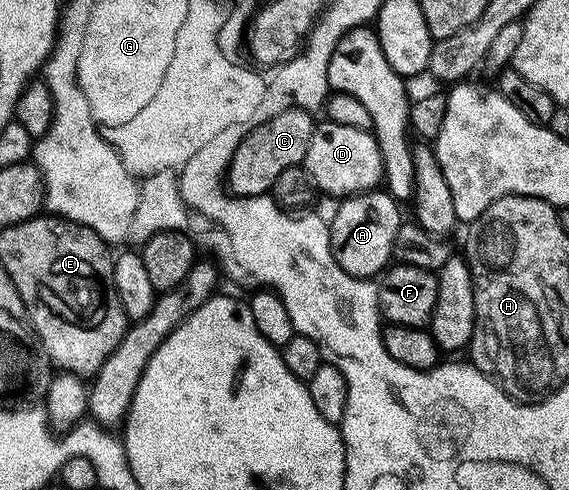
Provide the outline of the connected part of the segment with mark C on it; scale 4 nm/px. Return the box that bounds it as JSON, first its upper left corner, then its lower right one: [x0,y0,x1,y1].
[229,109,317,198]

